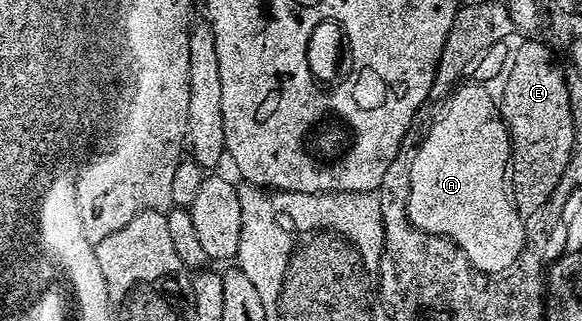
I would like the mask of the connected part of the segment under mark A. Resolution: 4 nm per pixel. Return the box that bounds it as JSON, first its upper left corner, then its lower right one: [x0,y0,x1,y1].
[408,84,526,270]

